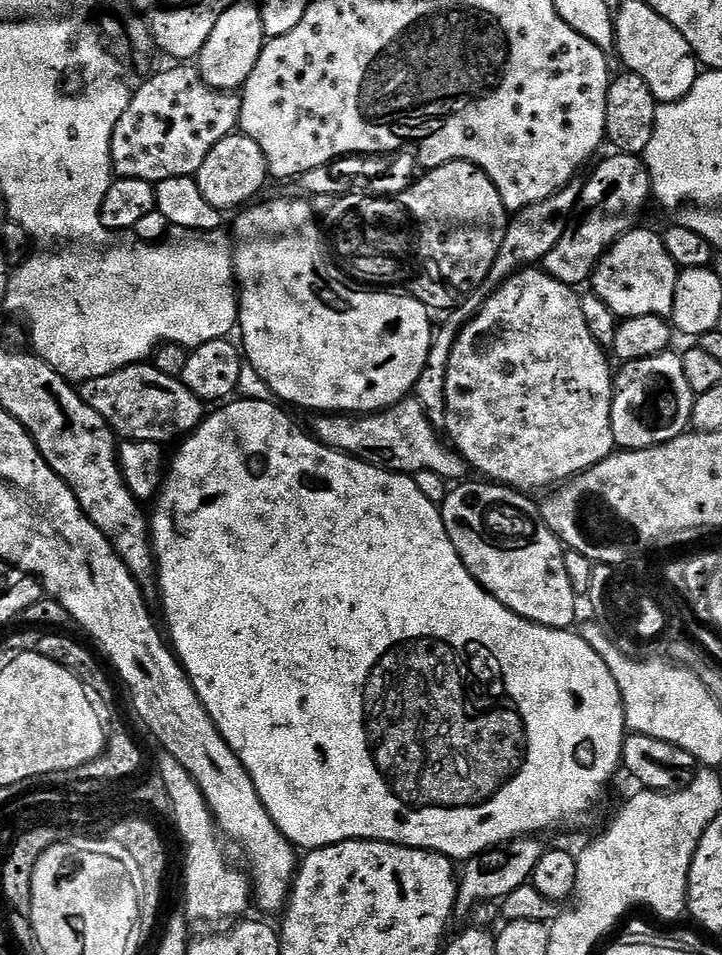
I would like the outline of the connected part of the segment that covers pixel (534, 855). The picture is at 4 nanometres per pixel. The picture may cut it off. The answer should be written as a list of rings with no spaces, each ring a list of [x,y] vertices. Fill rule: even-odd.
[[[518,836],[508,843],[500,845],[499,848],[490,848],[486,852],[479,852],[463,865],[458,876],[458,887],[456,890],[456,912],[471,913],[473,909],[481,904],[503,901],[518,886],[529,883],[534,874],[534,866],[542,862],[542,854],[546,851],[543,839],[536,836]]]

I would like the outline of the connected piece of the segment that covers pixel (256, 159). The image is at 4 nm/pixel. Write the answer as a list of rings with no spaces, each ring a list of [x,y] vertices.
[[[243,134],[222,138],[222,142],[218,142],[218,146],[214,146],[210,154],[206,154],[206,162],[202,162],[195,177],[198,190],[202,190],[206,202],[210,202],[210,206],[225,214],[235,213],[251,205],[259,197],[256,195],[263,190],[264,183],[269,183],[270,180],[262,149]]]

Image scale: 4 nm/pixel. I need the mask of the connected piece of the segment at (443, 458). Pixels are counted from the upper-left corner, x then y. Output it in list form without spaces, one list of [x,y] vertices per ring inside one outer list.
[[[415,398],[402,400],[385,412],[375,414],[320,414],[313,420],[316,421],[313,422],[311,431],[321,444],[333,448],[336,452],[344,452],[348,456],[354,456],[357,460],[364,460],[368,464],[382,466],[388,472],[403,472],[405,474],[429,472],[430,474],[438,474],[442,479],[449,482],[463,481],[467,477],[464,475],[469,475],[470,469],[463,456],[455,450],[450,450],[442,436],[442,441],[440,441],[440,436],[436,433],[435,426],[432,425],[433,417],[424,411],[422,405]]]

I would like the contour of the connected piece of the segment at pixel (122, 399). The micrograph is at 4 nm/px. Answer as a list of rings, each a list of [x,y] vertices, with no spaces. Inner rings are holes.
[[[152,362],[131,364],[114,374],[85,380],[78,391],[86,406],[98,410],[117,437],[124,440],[145,440],[164,446],[167,440],[176,442],[195,432],[206,415],[205,401],[198,399],[183,380],[162,374]]]

